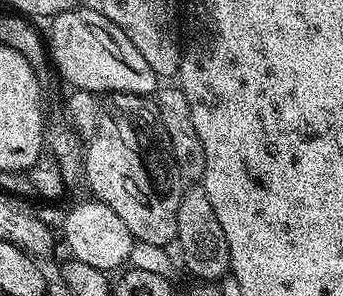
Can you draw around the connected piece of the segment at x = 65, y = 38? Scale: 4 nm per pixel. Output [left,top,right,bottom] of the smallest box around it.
[52,18,156,98]

